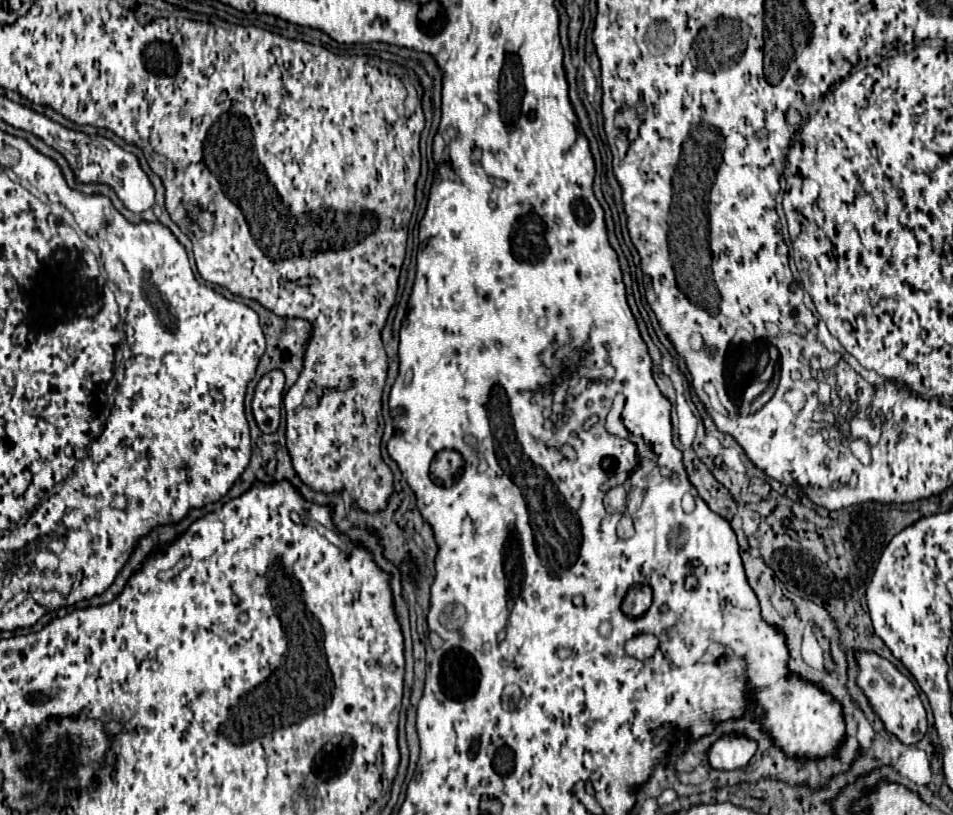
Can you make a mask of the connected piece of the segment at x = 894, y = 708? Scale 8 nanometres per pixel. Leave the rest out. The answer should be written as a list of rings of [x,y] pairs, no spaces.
[[[861,652],[857,654],[859,662],[859,678],[857,684],[863,688],[863,692],[869,696],[875,712],[883,720],[887,732],[895,734],[903,744],[915,744],[919,742],[927,732],[927,714],[921,704],[919,692],[913,686],[913,682],[903,676],[889,660],[881,658],[875,652]]]

